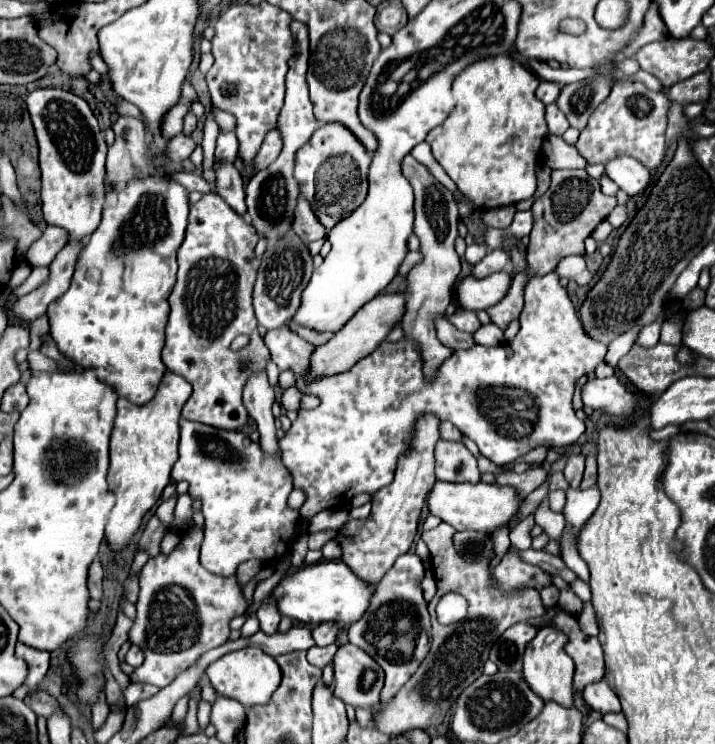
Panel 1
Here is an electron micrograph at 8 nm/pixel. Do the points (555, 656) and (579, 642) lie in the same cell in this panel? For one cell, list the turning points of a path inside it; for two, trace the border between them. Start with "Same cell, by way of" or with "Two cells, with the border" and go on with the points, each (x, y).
Two cells, with the border (550, 623), (553, 627), (565, 632), (565, 635), (568, 635), (569, 642), (568, 645), (565, 645), (565, 651), (576, 663), (573, 677), (574, 690)

